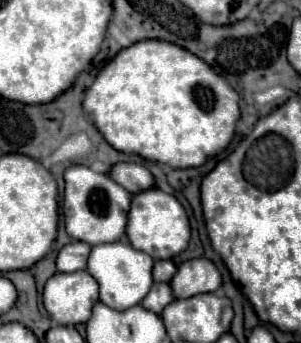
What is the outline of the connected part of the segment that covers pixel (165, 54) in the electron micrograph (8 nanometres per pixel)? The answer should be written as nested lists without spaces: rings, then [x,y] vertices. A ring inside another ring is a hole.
[[[145,39],[119,51],[117,57],[97,73],[93,85],[85,91],[83,109],[117,151],[165,163],[173,169],[187,169],[205,165],[231,143],[239,119],[239,95],[203,59],[187,49],[167,41]]]

